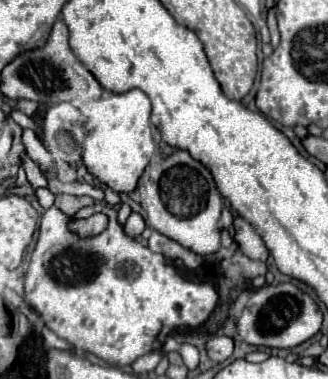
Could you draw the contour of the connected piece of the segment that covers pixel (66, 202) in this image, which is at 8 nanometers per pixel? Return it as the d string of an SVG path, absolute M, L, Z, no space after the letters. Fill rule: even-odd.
M60 194L60 196L56 196L58 198L58 206L64 210L64 212L74 212L74 210L80 210L82 206L90 206L90 204L94 204L94 200L90 198L90 196L64 196L64 194Z

